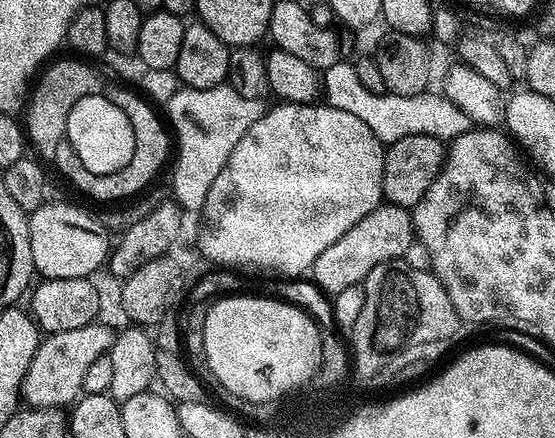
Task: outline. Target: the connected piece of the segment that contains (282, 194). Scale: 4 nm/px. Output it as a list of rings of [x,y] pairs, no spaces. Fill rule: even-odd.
[[[276,103],[273,109],[271,106],[258,119],[258,123],[254,123],[254,127],[250,127],[250,131],[246,131],[246,135],[242,135],[242,139],[238,139],[238,147],[230,151],[230,159],[226,167],[222,167],[218,179],[214,179],[214,184],[210,187],[210,195],[206,195],[206,203],[202,210],[204,225],[208,228],[208,233],[200,237],[201,251],[210,260],[217,261],[220,267],[253,265],[256,269],[273,269],[274,272],[280,273],[276,275],[283,275],[288,279],[296,279],[307,274],[318,259],[318,255],[322,255],[322,251],[326,251],[330,243],[338,243],[338,239],[342,239],[342,235],[346,235],[346,231],[350,231],[350,227],[354,227],[358,219],[366,219],[366,215],[370,215],[370,211],[374,211],[384,201],[384,183],[382,181],[384,150],[385,146],[381,145],[374,131],[370,131],[370,127],[362,123],[362,119],[350,115],[350,111],[338,111],[327,103],[306,105]]]

